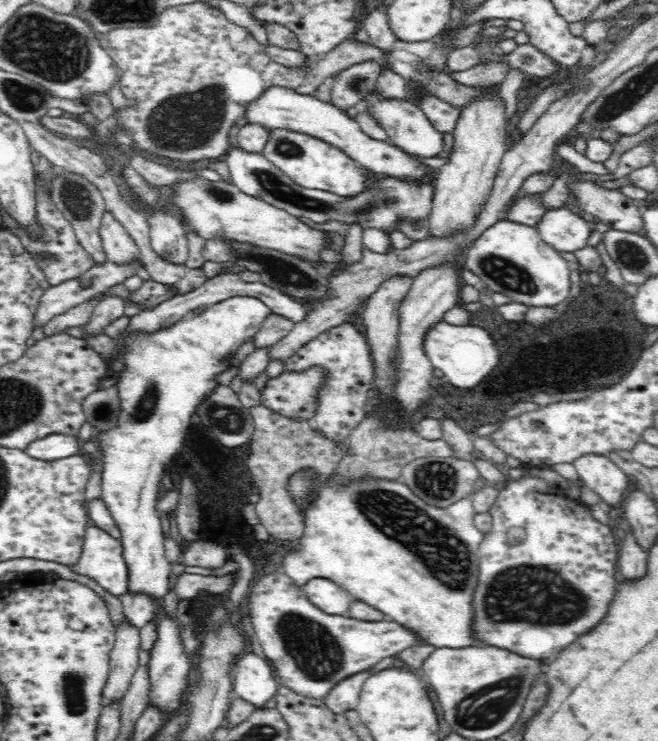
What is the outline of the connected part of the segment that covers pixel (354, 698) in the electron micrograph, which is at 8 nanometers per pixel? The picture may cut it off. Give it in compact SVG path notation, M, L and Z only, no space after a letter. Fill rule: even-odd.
M368 669L340 680L325 696L324 701L336 714L344 714L350 710L356 711L362 686L374 672L375 670Z

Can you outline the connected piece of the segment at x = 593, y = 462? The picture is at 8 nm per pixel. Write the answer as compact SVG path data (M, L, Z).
M590 454L574 460L580 478L586 480L606 502L616 504L628 484L627 474L608 456Z

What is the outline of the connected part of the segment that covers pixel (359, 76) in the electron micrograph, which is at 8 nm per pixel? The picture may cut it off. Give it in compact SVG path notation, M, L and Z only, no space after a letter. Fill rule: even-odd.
M370 60L353 65L336 75L333 88L333 104L346 112L351 107L358 107L366 92L376 90L378 78L383 72L381 64Z

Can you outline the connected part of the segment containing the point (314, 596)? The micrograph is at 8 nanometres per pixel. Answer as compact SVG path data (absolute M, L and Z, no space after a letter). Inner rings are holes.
M314 578L302 587L304 595L314 606L328 614L348 616L353 597L330 579Z

